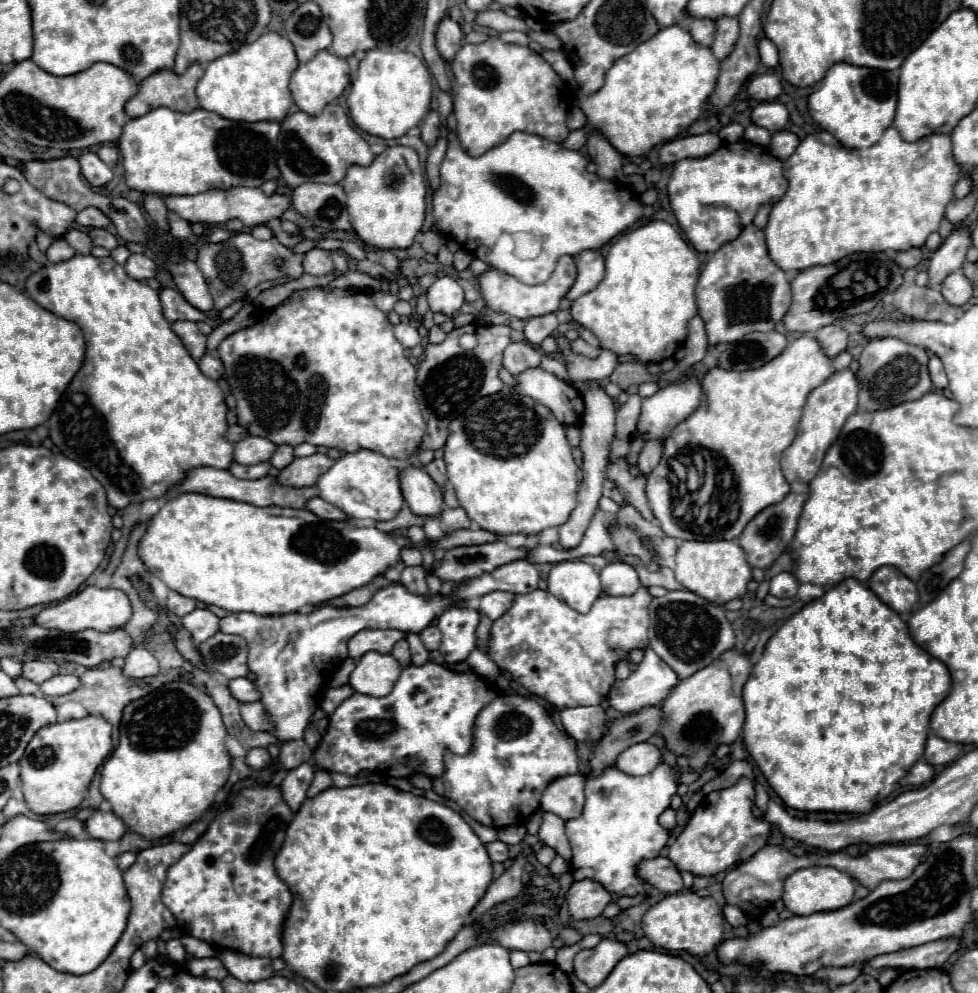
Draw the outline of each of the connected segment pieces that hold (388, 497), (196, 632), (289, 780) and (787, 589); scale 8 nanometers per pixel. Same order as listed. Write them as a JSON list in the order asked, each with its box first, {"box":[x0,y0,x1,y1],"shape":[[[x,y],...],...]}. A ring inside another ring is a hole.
[{"box":[317,449,405,521],"shape":[[[359,449],[337,459],[335,465],[319,477],[317,489],[323,501],[337,505],[343,513],[353,519],[389,521],[405,503],[399,487],[399,467],[393,459],[369,449]]]},{"box":[181,608,219,646],"shape":[[[196,608],[181,619],[183,627],[198,646],[219,631],[219,617],[207,609]]]},{"box":[281,763,315,813],"shape":[[[305,763],[305,765],[299,765],[299,767],[295,767],[295,769],[291,769],[289,773],[287,773],[287,777],[283,779],[283,783],[281,783],[281,795],[283,795],[283,801],[289,805],[289,809],[295,813],[299,807],[301,807],[301,803],[305,801],[305,797],[307,797],[307,789],[309,789],[309,785],[311,785],[311,781],[313,781],[313,775],[315,775],[315,771],[313,771],[313,767],[309,765],[309,763]]]},{"box":[769,573,799,597],"shape":[[[777,573],[769,581],[769,593],[775,597],[795,597],[799,591],[799,583],[791,573]]]}]

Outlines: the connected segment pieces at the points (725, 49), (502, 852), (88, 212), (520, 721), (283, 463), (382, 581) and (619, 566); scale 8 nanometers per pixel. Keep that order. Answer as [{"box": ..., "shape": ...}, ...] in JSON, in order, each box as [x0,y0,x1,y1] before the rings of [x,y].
[{"box":[711,17,739,59],"shape":[[[719,17],[715,19],[715,41],[711,51],[717,59],[725,59],[739,37],[739,19],[737,17]]]},{"box":[487,841,509,861],"shape":[[[493,841],[493,843],[487,843],[487,853],[489,853],[489,859],[491,861],[507,861],[509,855],[507,855],[507,845],[503,841]]]},{"box":[75,207,111,227],"shape":[[[85,207],[81,213],[77,213],[75,219],[83,227],[109,227],[111,219],[97,207]]]},{"box":[443,695,579,829],"shape":[[[499,695],[493,703],[489,703],[477,717],[473,737],[473,747],[465,757],[453,753],[445,755],[443,785],[445,795],[459,803],[469,817],[485,827],[503,829],[509,825],[523,825],[539,809],[541,793],[553,779],[579,771],[577,743],[571,743],[569,737],[563,737],[545,707],[519,695]]]},{"box":[269,445,295,469],"shape":[[[279,445],[279,447],[277,447],[277,453],[273,453],[273,457],[271,457],[269,463],[271,463],[275,469],[283,469],[283,467],[287,467],[293,459],[295,459],[295,457],[293,457],[293,447],[291,447],[291,445]]]},{"box":[329,577,389,607],"shape":[[[377,577],[377,579],[371,581],[369,585],[365,585],[365,587],[361,587],[361,589],[355,589],[355,591],[343,595],[343,597],[337,597],[337,599],[333,599],[333,601],[329,601],[329,603],[331,603],[331,605],[337,605],[337,607],[341,607],[341,605],[353,605],[353,607],[365,605],[365,603],[369,601],[369,597],[373,597],[373,593],[375,593],[377,589],[385,587],[385,585],[389,585],[389,581],[387,581],[385,577]]]},{"box":[601,561,641,595],"shape":[[[617,561],[601,569],[601,585],[607,595],[631,595],[641,587],[641,581],[629,563]]]}]

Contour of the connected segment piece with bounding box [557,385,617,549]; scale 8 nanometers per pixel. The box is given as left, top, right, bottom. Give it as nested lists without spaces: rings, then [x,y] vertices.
[[[589,385],[583,391],[583,399],[585,399],[585,415],[583,415],[583,425],[581,425],[581,451],[583,451],[583,483],[579,487],[579,495],[577,495],[577,507],[571,511],[571,517],[567,523],[559,525],[559,545],[563,549],[573,549],[581,543],[581,537],[585,533],[585,529],[589,527],[591,517],[597,511],[597,501],[601,497],[601,485],[605,479],[605,465],[607,465],[607,457],[609,457],[609,443],[615,437],[615,399],[611,399],[605,389],[601,385]]]

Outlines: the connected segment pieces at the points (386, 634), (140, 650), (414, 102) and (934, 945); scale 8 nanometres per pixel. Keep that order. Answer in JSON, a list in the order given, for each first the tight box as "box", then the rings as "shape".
[{"box":[349,629,405,659],"shape":[[[365,629],[349,639],[349,655],[353,659],[359,659],[369,651],[391,653],[393,645],[399,639],[405,639],[405,633],[393,631],[393,629],[385,629],[385,631],[383,629]]]},{"box":[123,645,159,679],"shape":[[[143,645],[133,647],[131,653],[125,657],[125,665],[123,665],[125,677],[145,679],[145,677],[151,677],[151,675],[157,675],[157,673],[159,673],[157,659]]]},{"box":[347,49,431,139],"shape":[[[371,49],[359,63],[357,79],[351,85],[351,93],[347,97],[349,115],[353,123],[369,135],[383,139],[403,137],[409,129],[417,127],[429,111],[431,91],[431,73],[419,57],[407,51],[389,53]]]},{"box":[867,937,961,969],"shape":[[[959,937],[931,941],[931,943],[903,949],[897,953],[879,955],[879,957],[871,959],[867,965],[875,967],[875,969],[887,969],[887,967],[893,967],[893,969],[897,969],[897,967],[903,967],[903,969],[939,969],[949,959],[949,955],[959,949],[959,943],[961,943]]]}]

